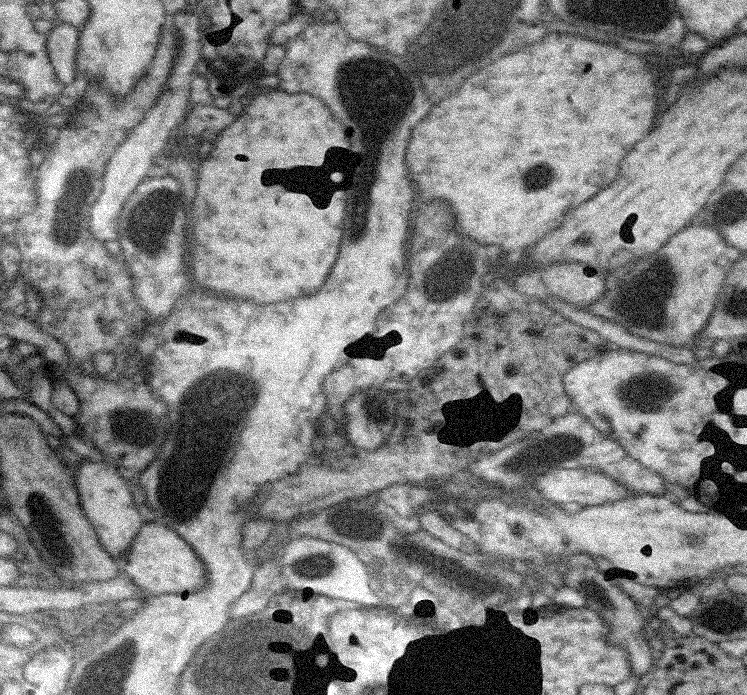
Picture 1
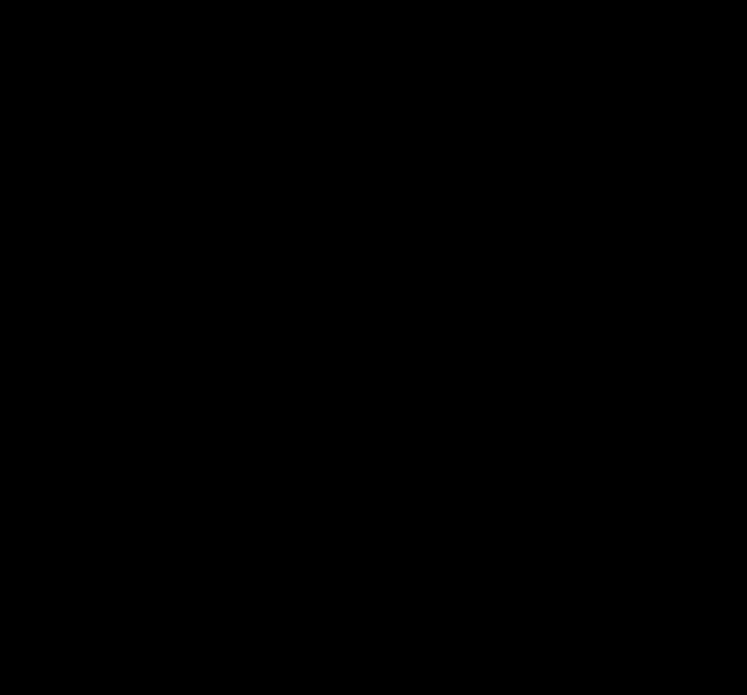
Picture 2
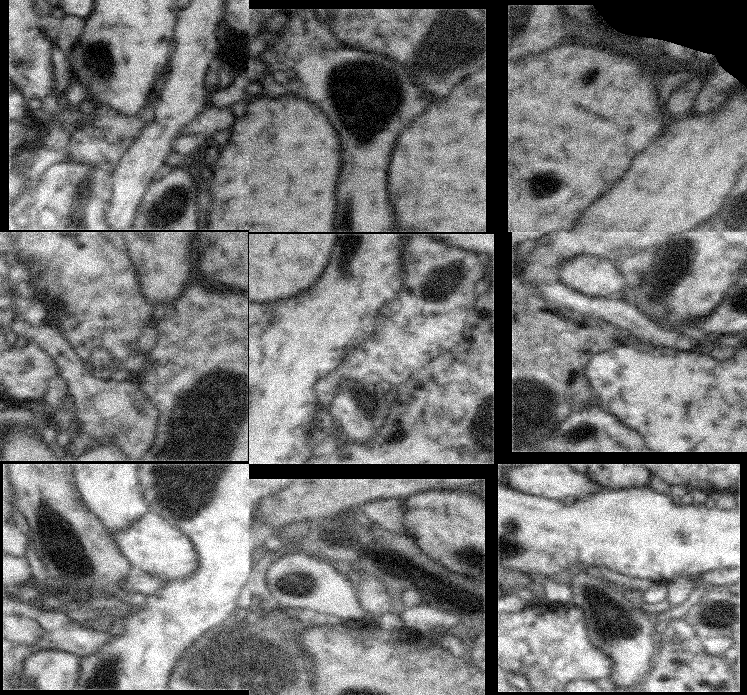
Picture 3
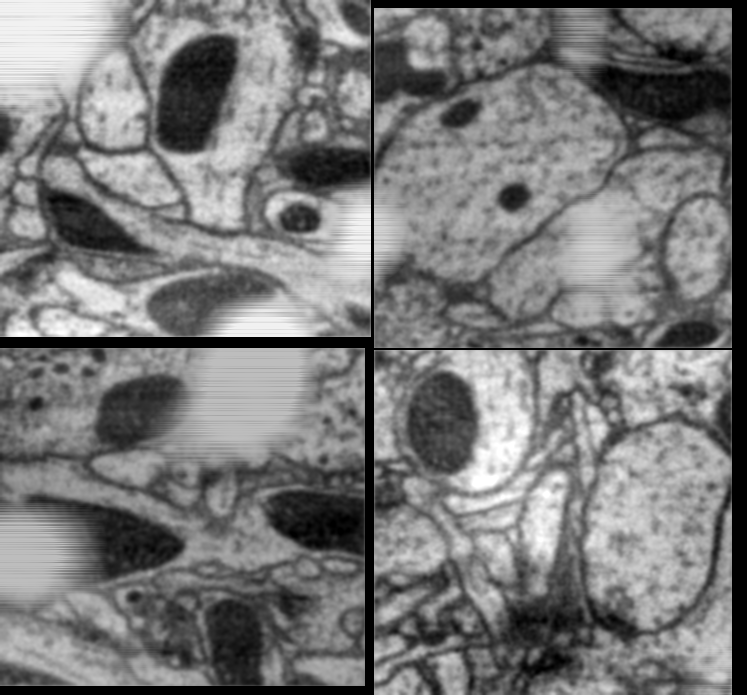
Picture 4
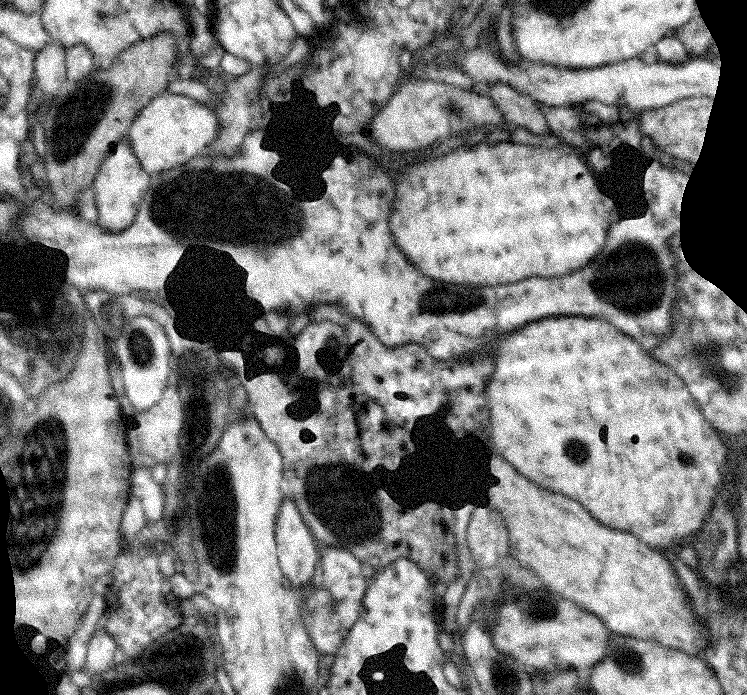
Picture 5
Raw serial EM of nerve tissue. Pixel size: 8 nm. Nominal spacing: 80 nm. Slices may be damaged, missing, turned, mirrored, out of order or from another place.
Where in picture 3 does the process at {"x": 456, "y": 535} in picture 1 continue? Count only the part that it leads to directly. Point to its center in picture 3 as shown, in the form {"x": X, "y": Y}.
{"x": 389, "y": 514}

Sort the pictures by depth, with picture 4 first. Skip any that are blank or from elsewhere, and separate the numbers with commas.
4, 5, 3, 1

